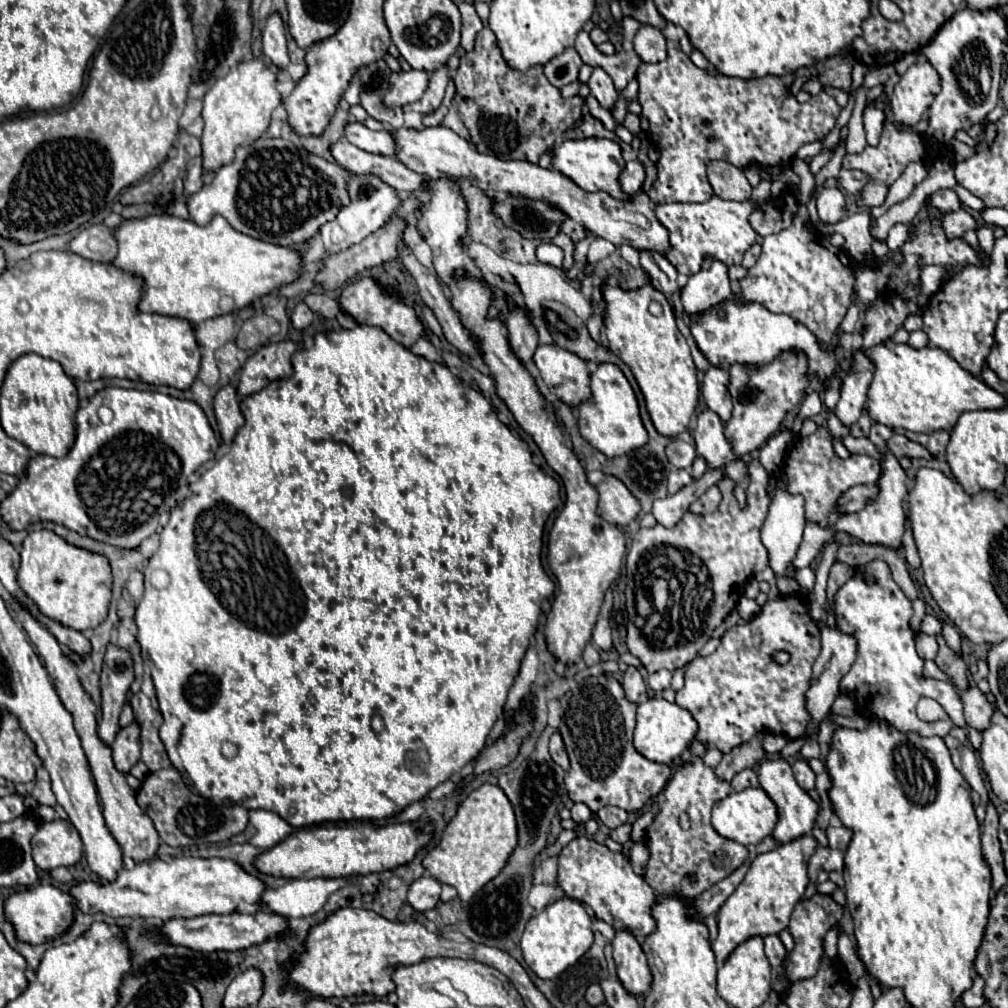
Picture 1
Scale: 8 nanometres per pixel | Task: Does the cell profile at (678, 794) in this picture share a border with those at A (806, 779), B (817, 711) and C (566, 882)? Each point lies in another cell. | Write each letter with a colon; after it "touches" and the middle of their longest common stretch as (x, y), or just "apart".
A: apart
B: apart
C: touches (650, 886)

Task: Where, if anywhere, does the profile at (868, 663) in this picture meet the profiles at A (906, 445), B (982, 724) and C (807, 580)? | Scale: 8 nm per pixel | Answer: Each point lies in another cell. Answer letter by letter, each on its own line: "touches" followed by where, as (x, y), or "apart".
A: apart
B: touches (963, 708)
C: apart

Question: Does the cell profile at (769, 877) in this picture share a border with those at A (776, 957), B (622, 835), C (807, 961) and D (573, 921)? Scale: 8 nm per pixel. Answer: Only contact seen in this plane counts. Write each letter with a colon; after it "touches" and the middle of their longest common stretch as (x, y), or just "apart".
A: touches (770, 934)
B: apart
C: touches (792, 912)
D: apart

